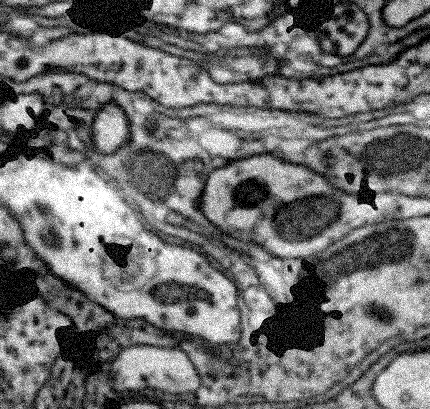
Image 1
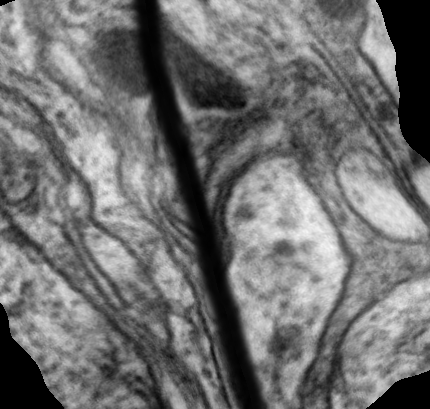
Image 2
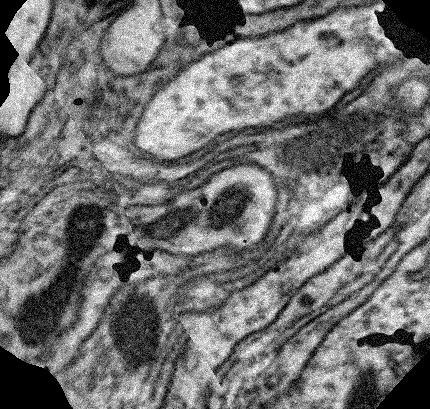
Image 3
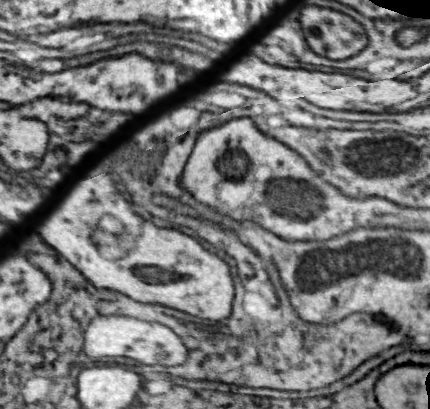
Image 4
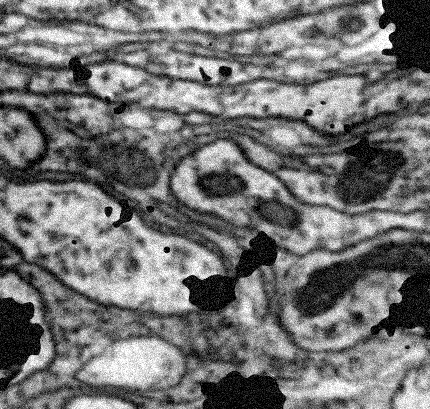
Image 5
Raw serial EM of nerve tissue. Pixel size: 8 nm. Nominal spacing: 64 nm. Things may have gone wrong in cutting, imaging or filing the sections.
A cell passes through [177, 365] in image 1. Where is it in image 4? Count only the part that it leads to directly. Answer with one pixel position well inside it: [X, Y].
[149, 342]

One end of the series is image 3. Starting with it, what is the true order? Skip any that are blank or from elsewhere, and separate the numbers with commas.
3, 5, 2, 4, 1

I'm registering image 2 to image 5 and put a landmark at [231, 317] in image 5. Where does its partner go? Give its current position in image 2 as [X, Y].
[286, 144]

